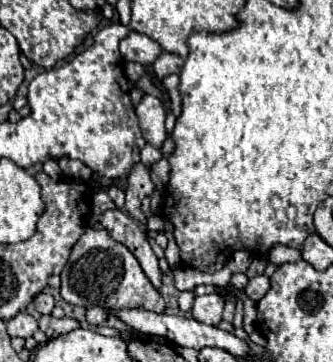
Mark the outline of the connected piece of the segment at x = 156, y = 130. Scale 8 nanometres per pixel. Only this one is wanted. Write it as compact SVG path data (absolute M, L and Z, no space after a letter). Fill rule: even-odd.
M144 96L140 100L140 104L136 106L136 116L140 120L140 128L144 138L152 144L162 148L162 142L166 138L164 132L164 120L166 120L166 110L162 106L162 102L154 96Z

